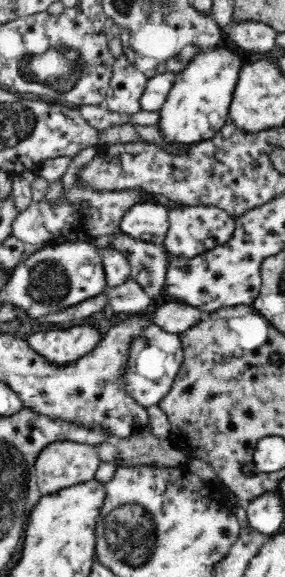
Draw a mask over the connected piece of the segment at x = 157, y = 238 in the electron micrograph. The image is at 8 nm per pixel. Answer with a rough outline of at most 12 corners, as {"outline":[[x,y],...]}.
{"outline":[[161,202],[134,204],[120,231],[162,244],[168,211]]}

